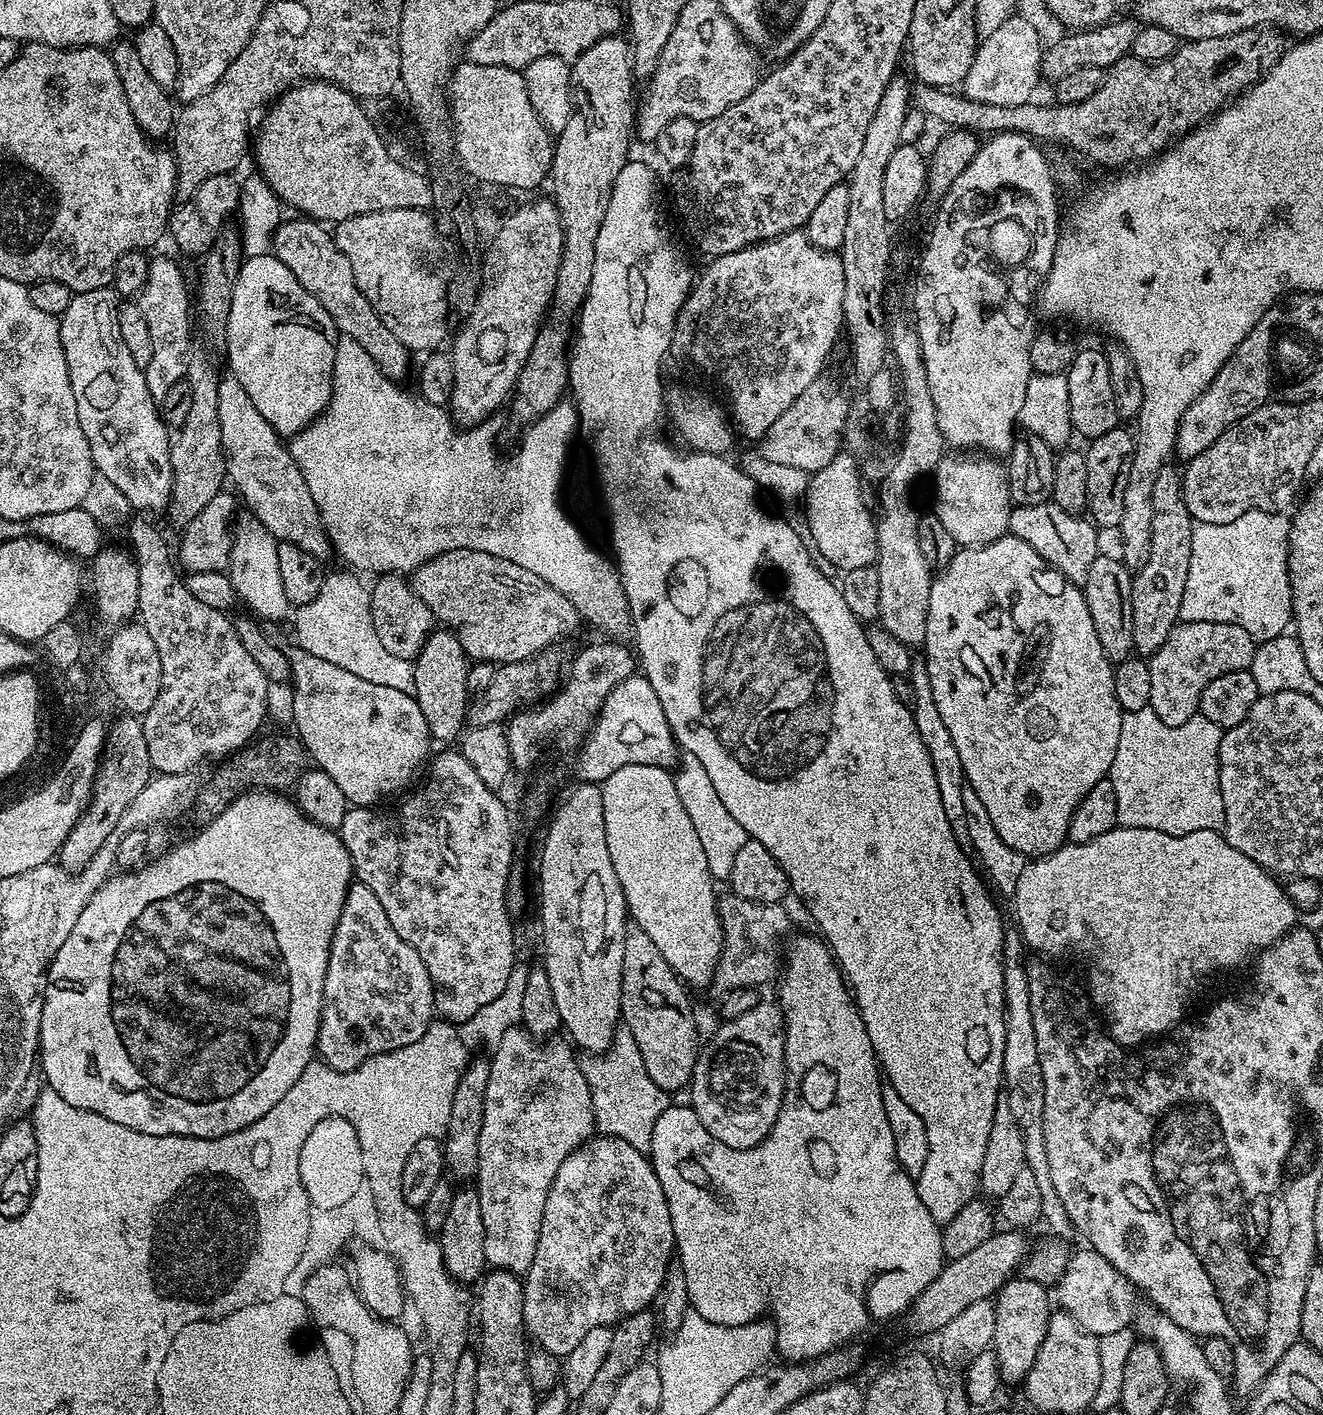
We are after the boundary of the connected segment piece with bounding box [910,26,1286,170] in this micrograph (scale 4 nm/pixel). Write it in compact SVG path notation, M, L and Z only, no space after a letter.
M1265 26L1242 30L1226 38L1189 40L1165 60L1139 60L1129 54L1105 71L1102 86L1086 102L1077 104L1056 102L1053 108L1035 108L1032 102L1022 106L993 106L990 102L974 102L956 90L919 82L911 85L910 104L915 111L917 108L922 115L948 124L944 126L952 130L977 134L1021 132L1040 142L1057 140L1089 156L1096 164L1120 170L1151 161L1184 133L1215 116L1241 92L1247 92L1284 55L1283 38L1275 27Z

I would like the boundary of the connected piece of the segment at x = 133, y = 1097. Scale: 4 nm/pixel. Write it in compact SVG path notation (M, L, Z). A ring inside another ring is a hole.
M253 790L244 792L218 818L214 818L208 824L199 829L197 836L189 838L185 844L180 844L177 848L169 850L165 856L160 856L156 861L145 863L142 870L133 871L131 874L113 875L101 888L90 898L90 902L78 914L78 922L74 922L74 930L70 930L70 938L58 950L58 954L48 965L48 974L44 985L44 1005L42 1006L42 1022L40 1023L40 1054L38 1057L38 1068L46 1081L47 1087L70 1102L70 1106L78 1106L78 1110L90 1110L94 1114L102 1114L102 1118L110 1118L110 1122L119 1122L121 1126L126 1126L130 1130L138 1130L142 1134L151 1136L193 1136L194 1138L222 1138L226 1134L241 1132L246 1126L258 1122L262 1114L270 1114L278 1102L286 1095L286 1090L302 1078L302 1070L306 1070L308 1064L313 1063L317 1055L316 1039L320 1029L320 1011L322 1010L322 990L324 989L324 979L326 978L326 966L330 958L330 946L334 938L334 930L338 926L338 918L342 914L342 906L346 902L348 887L354 883L354 873L350 854L346 846L340 840L339 835L331 828L324 828L321 824L315 824L313 820L302 809L295 799L278 792L267 790Z

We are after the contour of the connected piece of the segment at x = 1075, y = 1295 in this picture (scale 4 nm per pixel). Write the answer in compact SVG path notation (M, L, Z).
M1091 1250L1071 1253L1060 1283L1055 1285L1054 1296L1060 1299L1059 1307L1071 1314L1087 1332L1099 1338L1114 1334L1114 1330L1129 1327L1135 1321L1138 1307L1138 1290L1102 1254Z

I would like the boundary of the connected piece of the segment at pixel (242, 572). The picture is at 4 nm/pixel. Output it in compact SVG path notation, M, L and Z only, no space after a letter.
M251 514L242 516L234 524L226 579L232 583L233 590L244 599L245 606L249 608L245 609L253 617L264 622L280 620L288 611L290 612L290 605L278 571L278 542L270 534L270 530L266 530L266 526L258 522L256 516Z

